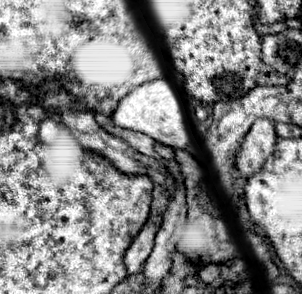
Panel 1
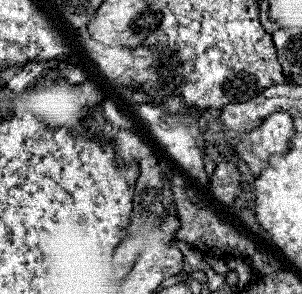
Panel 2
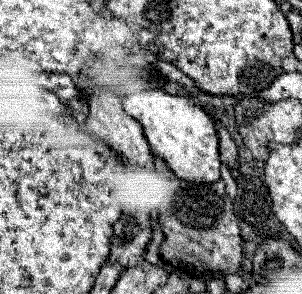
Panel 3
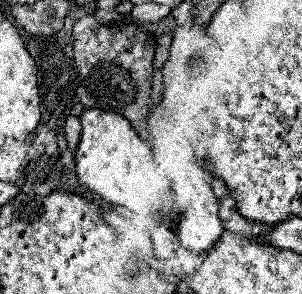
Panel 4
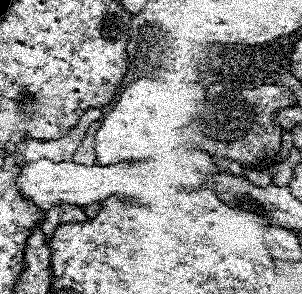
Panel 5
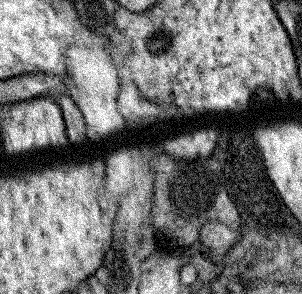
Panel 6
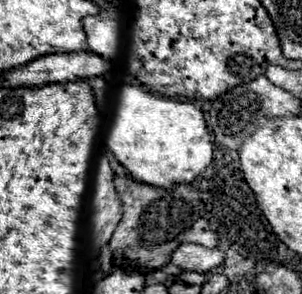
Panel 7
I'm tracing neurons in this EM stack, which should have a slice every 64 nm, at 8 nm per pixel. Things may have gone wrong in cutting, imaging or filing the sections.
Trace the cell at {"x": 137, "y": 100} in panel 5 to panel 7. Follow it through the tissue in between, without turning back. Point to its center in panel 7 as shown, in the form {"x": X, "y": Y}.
{"x": 161, "y": 140}

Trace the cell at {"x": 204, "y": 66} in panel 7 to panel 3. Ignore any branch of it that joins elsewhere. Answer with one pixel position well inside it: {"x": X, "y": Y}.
{"x": 220, "y": 26}

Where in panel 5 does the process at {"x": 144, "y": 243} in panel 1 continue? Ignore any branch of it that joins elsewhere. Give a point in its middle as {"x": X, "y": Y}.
{"x": 283, "y": 242}

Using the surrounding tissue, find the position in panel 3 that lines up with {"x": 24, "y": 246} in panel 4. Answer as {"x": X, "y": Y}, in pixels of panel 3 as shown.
{"x": 256, "y": 35}

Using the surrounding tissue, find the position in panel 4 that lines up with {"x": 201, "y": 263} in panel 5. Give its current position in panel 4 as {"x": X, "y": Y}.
{"x": 269, "y": 71}

